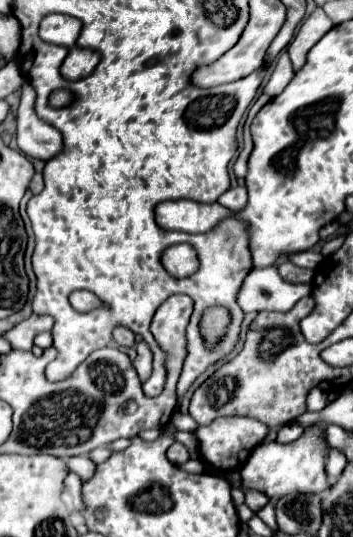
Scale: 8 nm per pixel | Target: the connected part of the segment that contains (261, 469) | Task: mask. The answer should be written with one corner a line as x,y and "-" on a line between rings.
309,426
301,434
303,438
297,438
291,444
279,444
279,442
267,442
265,446
257,446
245,466
241,468
241,480
245,488
259,490
263,494
271,496
285,496
291,492
313,492
323,494
329,490
331,482
325,472
325,460
329,454
329,446
325,440
325,428
323,426

